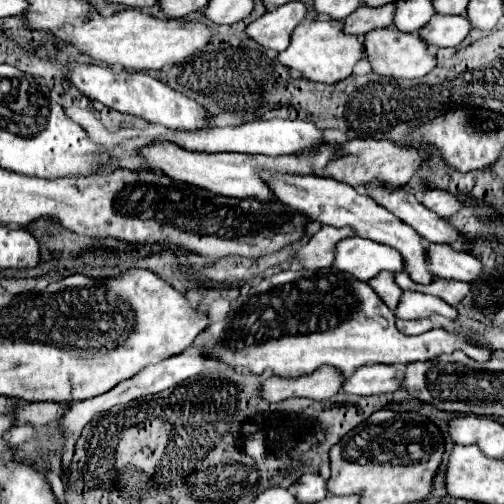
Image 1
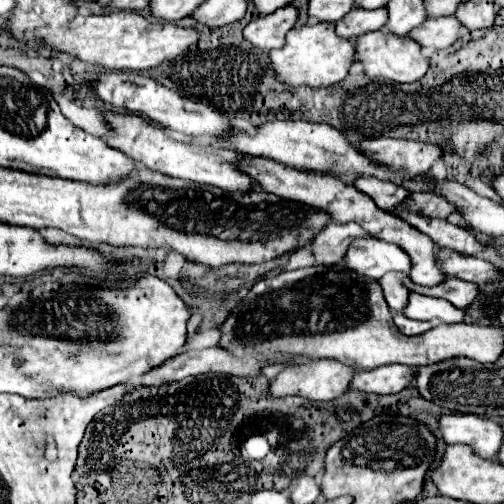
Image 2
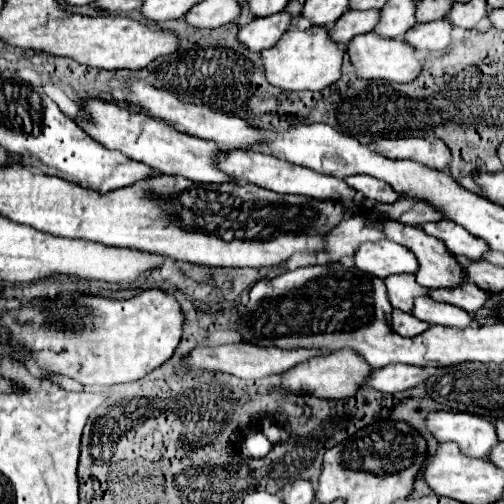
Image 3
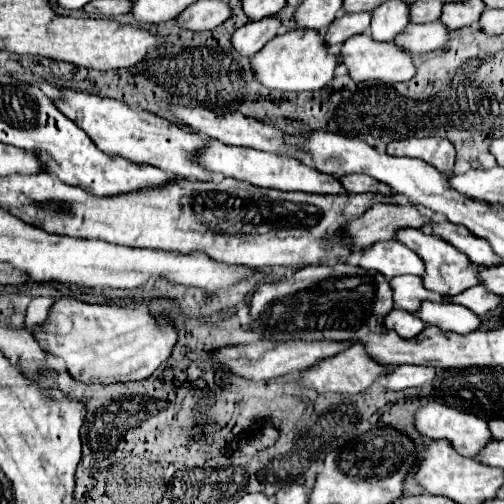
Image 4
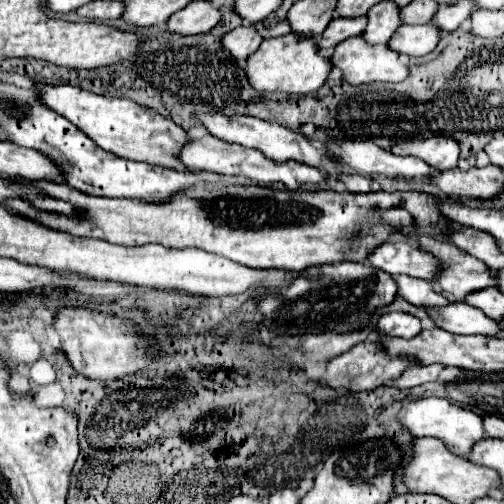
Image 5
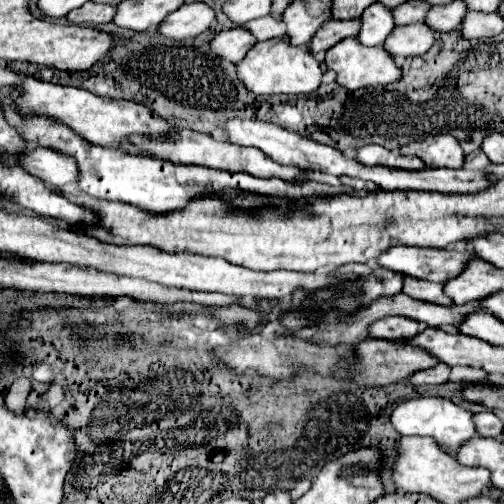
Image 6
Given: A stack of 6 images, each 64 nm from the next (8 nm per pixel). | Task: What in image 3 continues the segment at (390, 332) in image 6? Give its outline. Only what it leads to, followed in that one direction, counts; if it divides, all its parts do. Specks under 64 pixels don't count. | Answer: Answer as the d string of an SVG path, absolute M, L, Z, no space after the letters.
M392 312L392 328L394 332L398 332L400 336L418 336L420 332L428 330L430 324L428 322L422 322L422 320L416 320L412 314L406 314L406 312Z

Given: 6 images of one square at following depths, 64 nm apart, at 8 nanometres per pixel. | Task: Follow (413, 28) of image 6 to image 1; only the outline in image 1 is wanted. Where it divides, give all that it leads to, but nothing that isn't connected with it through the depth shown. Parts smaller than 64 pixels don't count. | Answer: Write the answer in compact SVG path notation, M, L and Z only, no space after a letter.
M432 16L432 20L418 32L428 44L444 48L458 46L472 30L472 22L468 16Z

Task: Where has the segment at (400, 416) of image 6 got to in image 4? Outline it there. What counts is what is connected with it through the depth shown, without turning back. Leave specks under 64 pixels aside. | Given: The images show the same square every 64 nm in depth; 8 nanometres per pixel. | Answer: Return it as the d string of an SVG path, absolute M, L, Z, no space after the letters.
M428 402L426 406L422 406L416 412L416 428L420 430L422 436L430 438L430 440L448 440L456 452L460 452L462 456L468 458L476 458L480 450L484 450L488 446L488 442L492 442L492 432L488 428L488 422L478 418L476 414L470 412L460 412L456 408L438 404L438 402Z

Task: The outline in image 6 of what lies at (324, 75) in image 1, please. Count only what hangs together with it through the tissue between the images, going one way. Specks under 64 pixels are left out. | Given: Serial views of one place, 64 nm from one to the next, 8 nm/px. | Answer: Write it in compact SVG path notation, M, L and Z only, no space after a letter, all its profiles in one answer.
M288 36L258 42L238 64L238 76L254 94L310 94L318 90L324 70L308 46L292 46Z

